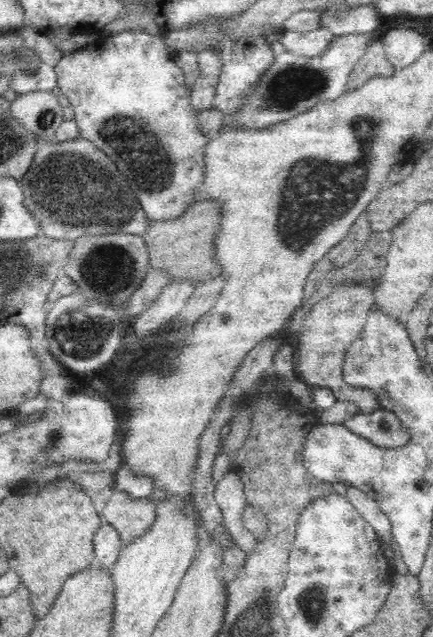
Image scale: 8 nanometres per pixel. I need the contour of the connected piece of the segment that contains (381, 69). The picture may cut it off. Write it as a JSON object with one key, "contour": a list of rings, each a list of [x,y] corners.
{"contour":[[[374,41],[366,48],[366,54],[355,64],[354,72],[348,76],[346,90],[360,88],[362,84],[366,84],[376,76],[392,76],[394,70],[386,57],[383,42]]]}

